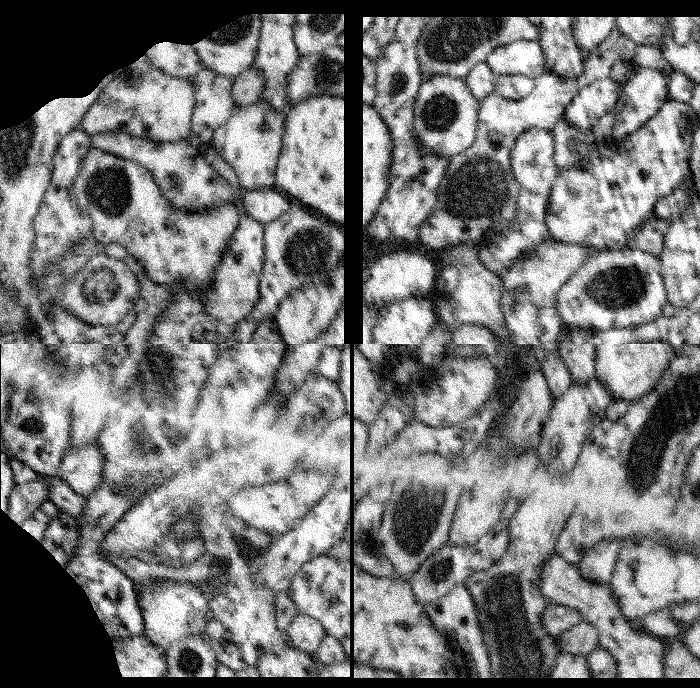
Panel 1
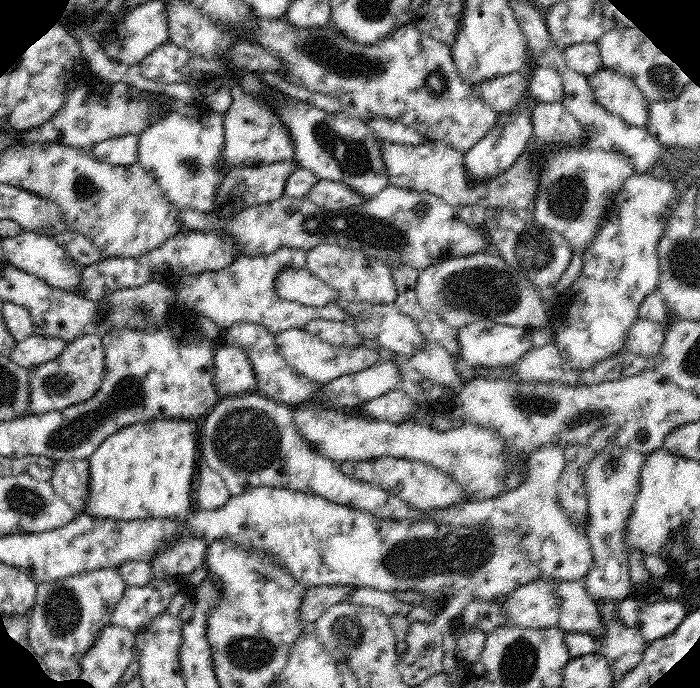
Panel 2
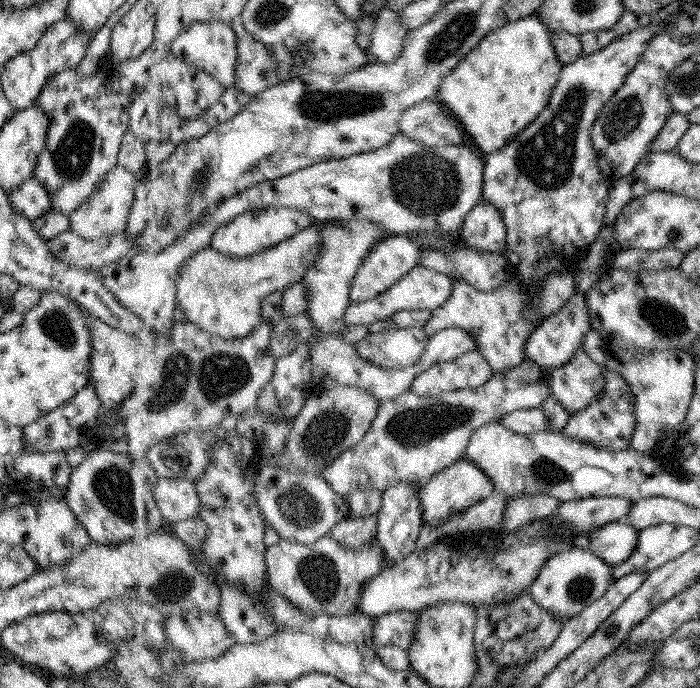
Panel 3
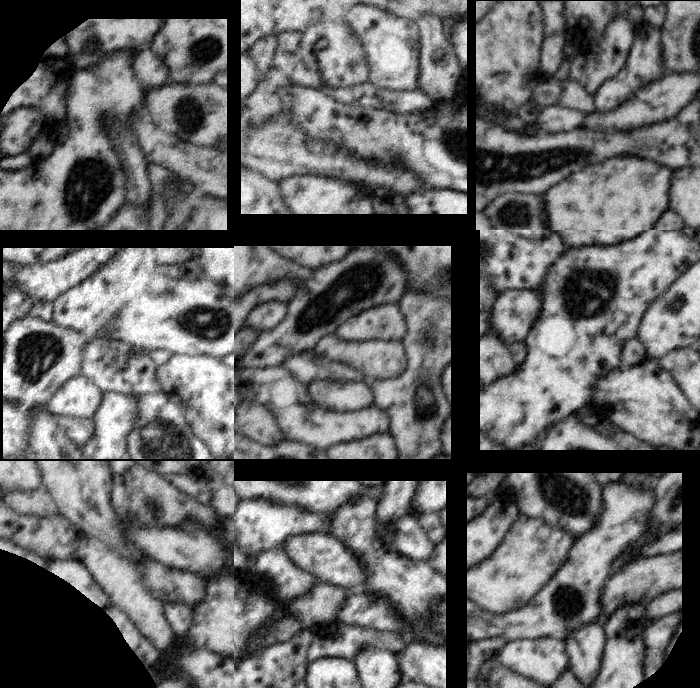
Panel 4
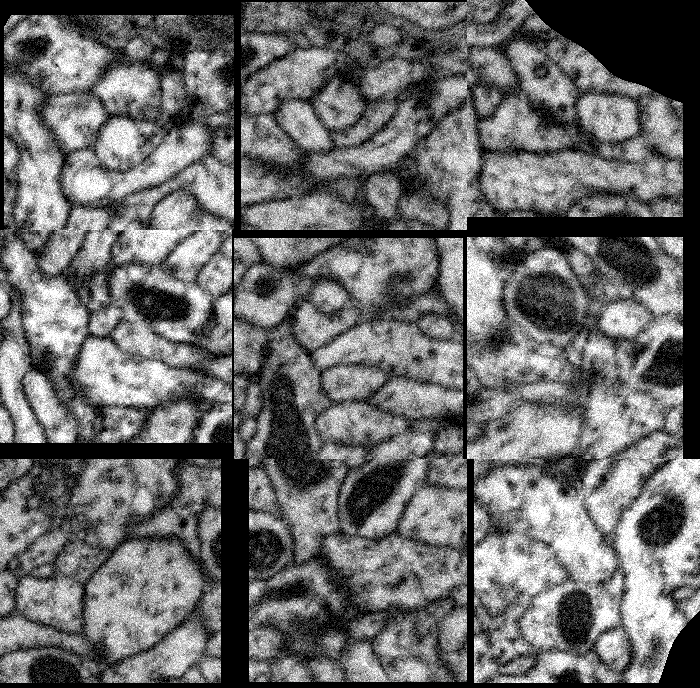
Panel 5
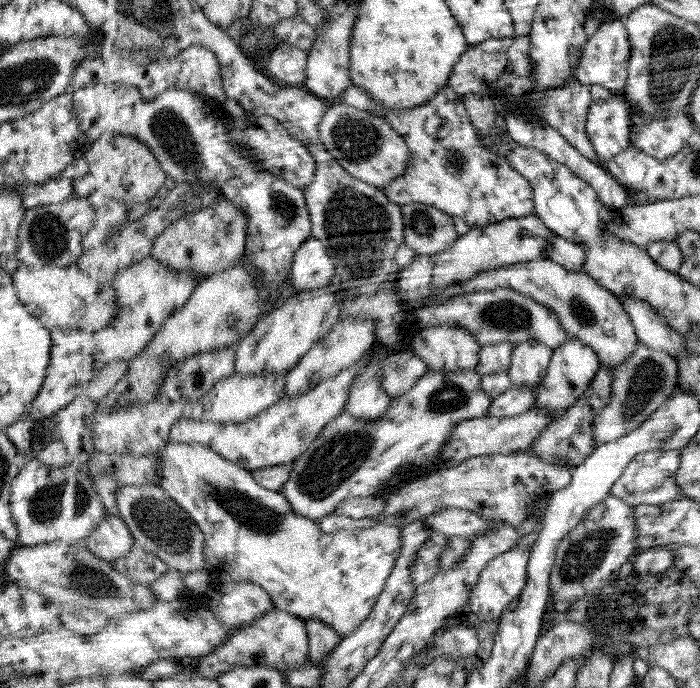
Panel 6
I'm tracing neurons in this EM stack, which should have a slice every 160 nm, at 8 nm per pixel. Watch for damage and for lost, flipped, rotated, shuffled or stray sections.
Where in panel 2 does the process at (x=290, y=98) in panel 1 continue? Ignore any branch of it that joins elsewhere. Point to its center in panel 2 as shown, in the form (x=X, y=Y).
(x=68, y=477)

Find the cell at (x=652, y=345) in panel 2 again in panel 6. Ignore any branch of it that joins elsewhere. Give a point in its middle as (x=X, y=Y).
(x=114, y=539)

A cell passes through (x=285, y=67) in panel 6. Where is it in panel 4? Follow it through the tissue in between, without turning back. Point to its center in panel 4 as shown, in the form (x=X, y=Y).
(x=553, y=120)

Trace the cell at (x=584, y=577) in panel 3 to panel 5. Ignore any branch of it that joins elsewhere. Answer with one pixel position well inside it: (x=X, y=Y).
(x=338, y=102)

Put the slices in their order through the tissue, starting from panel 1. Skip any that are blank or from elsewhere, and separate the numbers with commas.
1, 2, 3, 4, 5, 6

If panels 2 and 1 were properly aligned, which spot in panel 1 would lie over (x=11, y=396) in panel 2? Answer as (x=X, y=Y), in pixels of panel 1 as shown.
(x=449, y=48)

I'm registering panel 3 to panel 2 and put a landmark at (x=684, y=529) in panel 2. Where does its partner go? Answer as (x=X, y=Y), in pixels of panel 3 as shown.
(x=21, y=361)

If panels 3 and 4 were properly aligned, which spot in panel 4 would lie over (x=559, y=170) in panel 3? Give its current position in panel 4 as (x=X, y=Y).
(x=602, y=313)

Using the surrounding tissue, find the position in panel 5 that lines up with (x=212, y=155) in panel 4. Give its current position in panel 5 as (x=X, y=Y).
(x=552, y=575)

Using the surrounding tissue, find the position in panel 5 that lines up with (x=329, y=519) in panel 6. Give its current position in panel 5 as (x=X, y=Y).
(x=421, y=244)

